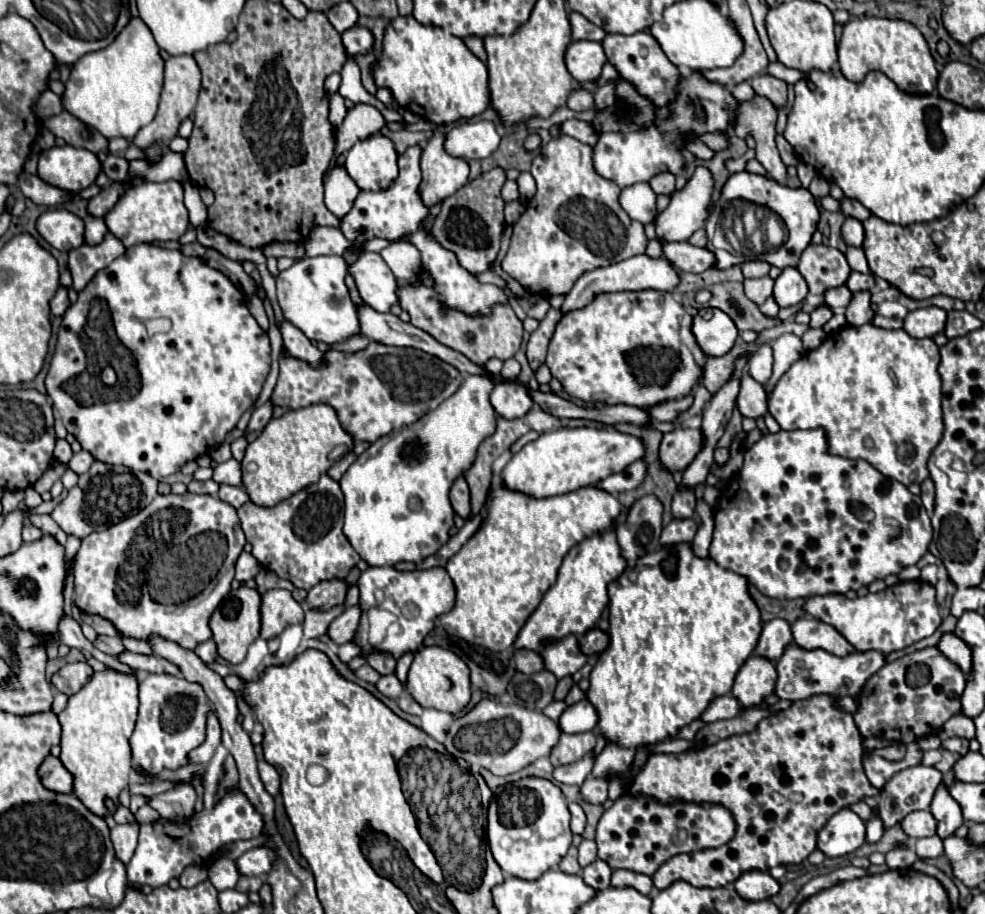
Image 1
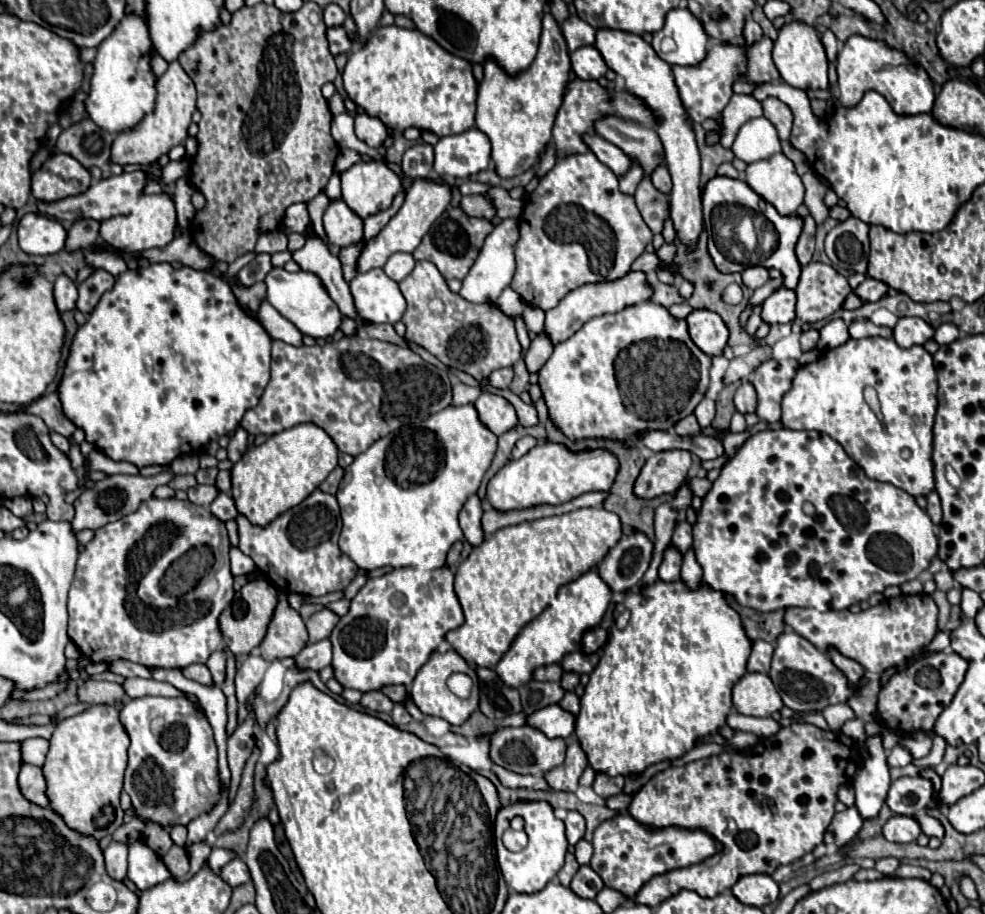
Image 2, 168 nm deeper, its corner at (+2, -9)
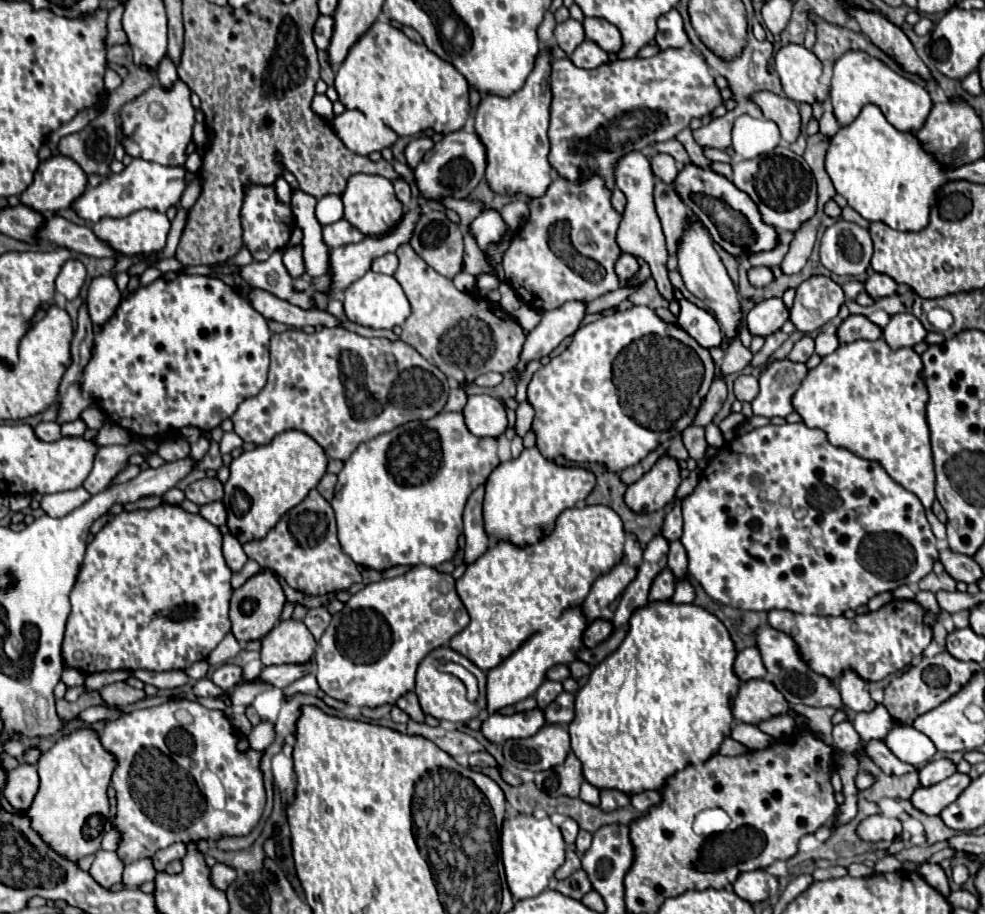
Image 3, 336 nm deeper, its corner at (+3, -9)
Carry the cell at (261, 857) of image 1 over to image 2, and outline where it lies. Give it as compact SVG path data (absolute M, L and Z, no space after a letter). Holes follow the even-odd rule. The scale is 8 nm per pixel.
M235 857L231 859L223 869L221 869L221 879L229 885L229 887L237 887L241 883L247 883L251 879L247 865L243 863L243 859Z

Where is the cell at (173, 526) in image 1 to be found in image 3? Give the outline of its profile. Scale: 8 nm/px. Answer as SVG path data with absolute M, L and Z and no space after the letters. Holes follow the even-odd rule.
M162 503L154 509L136 509L136 511L124 511L116 515L112 521L108 521L98 535L94 535L92 543L86 547L84 563L80 567L76 585L70 593L72 613L66 623L66 635L62 645L62 657L66 665L76 667L82 673L98 673L98 671L116 671L116 669L148 669L148 671L172 671L172 669L188 669L192 663L202 661L208 657L208 653L224 639L224 635L230 631L230 619L228 619L228 601L232 595L230 585L232 571L226 565L222 557L222 533L218 527L212 527L202 515L192 515L184 511L180 505L168 505Z

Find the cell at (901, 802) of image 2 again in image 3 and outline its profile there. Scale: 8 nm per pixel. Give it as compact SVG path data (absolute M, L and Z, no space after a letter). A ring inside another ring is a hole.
M948 759L930 761L924 769L920 769L920 787L930 787L930 785L950 777L954 771L956 771L956 767Z

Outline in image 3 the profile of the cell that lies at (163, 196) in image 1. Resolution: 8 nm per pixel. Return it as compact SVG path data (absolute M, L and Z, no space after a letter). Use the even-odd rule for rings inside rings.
M136 211L124 219L100 219L92 231L124 255L156 253L166 245L170 219L160 211Z

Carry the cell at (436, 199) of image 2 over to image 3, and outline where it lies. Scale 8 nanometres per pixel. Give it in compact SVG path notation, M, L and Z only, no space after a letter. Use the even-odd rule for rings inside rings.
M420 207L416 209L406 209L400 223L396 223L396 227L392 227L390 231L382 233L382 235L368 235L364 237L360 243L354 245L344 245L344 247L336 247L330 251L330 269L332 269L332 293L338 293L340 289L346 289L350 283L354 283L356 279L360 279L366 271L370 271L372 267L372 259L378 259L386 253L394 253L400 245L410 243L412 239L412 231L416 229L416 223L420 219L422 211Z

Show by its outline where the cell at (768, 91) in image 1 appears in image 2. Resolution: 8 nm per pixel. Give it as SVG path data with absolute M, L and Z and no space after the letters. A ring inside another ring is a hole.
M773 97L765 99L763 101L763 115L777 127L781 141L789 139L791 127L793 127L793 113L785 103L781 103L779 99L773 99Z

